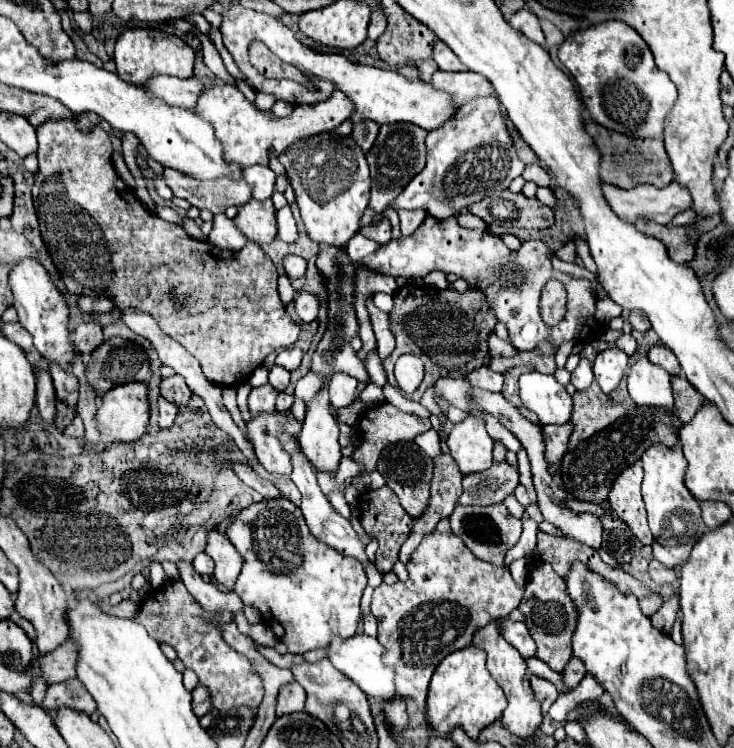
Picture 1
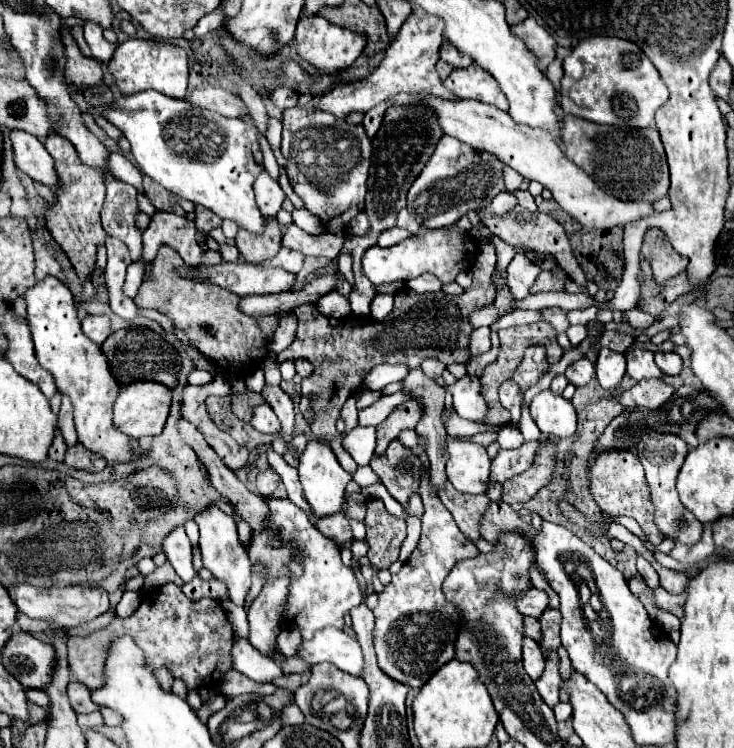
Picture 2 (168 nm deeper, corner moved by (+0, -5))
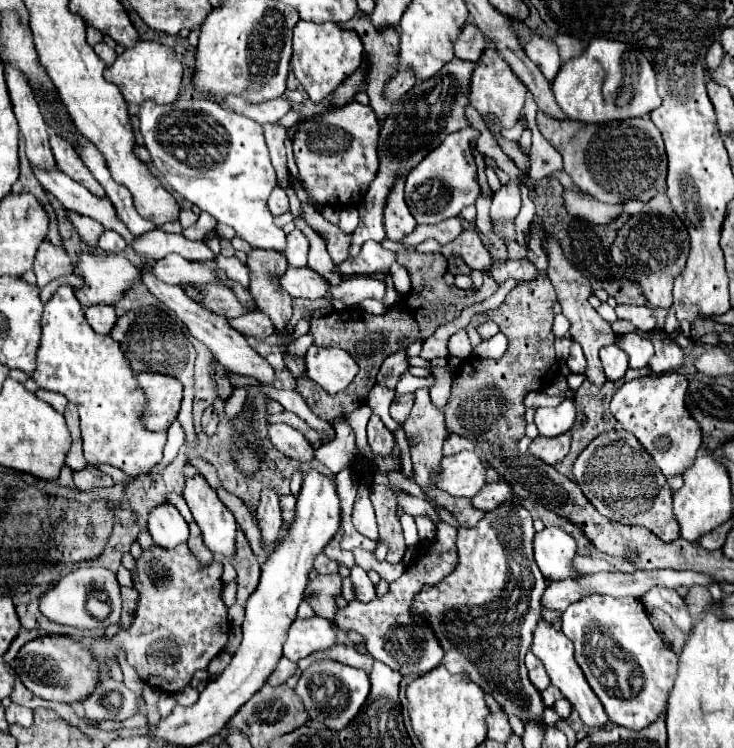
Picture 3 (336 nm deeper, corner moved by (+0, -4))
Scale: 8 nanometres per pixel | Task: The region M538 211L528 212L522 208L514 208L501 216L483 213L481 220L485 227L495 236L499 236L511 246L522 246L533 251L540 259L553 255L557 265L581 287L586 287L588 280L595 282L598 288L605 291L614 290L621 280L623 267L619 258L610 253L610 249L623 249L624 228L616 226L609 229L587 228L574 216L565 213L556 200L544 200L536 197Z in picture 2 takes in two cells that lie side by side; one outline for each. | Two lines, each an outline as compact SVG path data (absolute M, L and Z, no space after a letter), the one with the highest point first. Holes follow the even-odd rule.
M541 196L535 199L538 211L549 214L565 229L575 259L577 259L579 267L583 269L585 277L595 282L599 289L602 288L602 290L605 291L614 290L617 282L621 280L623 267L619 258L615 258L614 255L610 253L610 249L622 251L624 228L620 226L609 229L587 228L583 226L581 222L575 220L574 216L565 213L565 210L557 205L555 199L551 198L551 200L544 200Z
M514 208L501 216L483 213L481 220L488 230L511 246L526 247L526 249L533 251L540 259L549 254L553 255L557 261L556 264L569 275L571 280L574 280L581 287L586 287L588 278L585 277L583 269L579 267L577 259L575 259L565 229L549 214L541 213L541 211L533 213L522 208Z

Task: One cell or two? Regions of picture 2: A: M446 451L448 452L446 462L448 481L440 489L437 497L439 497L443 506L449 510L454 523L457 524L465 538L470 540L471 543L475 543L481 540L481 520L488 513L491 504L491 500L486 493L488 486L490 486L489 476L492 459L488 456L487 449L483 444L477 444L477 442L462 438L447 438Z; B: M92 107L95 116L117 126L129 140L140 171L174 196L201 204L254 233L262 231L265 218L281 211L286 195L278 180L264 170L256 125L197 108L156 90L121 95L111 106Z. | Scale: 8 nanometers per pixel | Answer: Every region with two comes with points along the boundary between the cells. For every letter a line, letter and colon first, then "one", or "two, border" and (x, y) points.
A: two, border (448, 480), (459, 491), (485, 493)
B: two, border (263, 170), (254, 178), (252, 189), (258, 210), (264, 218)

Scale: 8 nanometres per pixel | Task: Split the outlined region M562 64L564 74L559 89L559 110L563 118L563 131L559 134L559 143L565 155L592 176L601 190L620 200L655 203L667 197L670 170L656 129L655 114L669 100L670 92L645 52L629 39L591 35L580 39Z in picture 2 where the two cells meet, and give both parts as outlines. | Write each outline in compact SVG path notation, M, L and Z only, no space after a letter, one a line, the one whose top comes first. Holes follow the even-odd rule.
M591 35L580 39L562 64L561 114L572 114L606 126L656 129L655 114L669 100L670 92L657 68L635 42Z
M562 114L563 131L559 134L559 143L569 160L577 164L587 175L592 176L599 188L616 196L620 200L646 200L655 203L668 196L670 188L670 170L664 146L657 129L638 129L595 124L572 114Z

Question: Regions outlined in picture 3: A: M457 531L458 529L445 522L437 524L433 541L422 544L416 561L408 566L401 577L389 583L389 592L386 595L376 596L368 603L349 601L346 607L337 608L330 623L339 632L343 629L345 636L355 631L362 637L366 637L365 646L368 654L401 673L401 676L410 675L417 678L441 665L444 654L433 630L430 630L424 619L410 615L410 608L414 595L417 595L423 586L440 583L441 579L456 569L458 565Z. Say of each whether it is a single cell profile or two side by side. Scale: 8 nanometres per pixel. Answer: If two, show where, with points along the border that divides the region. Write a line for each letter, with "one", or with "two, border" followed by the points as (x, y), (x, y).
A: one

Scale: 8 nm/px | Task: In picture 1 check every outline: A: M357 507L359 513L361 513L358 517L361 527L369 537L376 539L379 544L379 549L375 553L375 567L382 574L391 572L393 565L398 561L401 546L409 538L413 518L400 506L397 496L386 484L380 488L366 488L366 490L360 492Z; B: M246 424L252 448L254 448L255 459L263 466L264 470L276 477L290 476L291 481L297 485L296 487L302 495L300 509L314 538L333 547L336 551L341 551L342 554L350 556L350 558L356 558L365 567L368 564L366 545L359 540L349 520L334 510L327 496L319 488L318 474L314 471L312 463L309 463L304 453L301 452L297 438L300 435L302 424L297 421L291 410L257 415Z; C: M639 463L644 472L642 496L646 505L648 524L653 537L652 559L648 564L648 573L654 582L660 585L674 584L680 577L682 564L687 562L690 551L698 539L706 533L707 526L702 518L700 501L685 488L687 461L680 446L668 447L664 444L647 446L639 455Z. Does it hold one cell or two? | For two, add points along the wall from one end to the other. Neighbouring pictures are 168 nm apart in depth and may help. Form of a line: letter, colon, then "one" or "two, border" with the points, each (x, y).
A: one
B: two, border (296, 437), (285, 429), (278, 434), (280, 444), (289, 456), (291, 463), (290, 475)
C: two, border (652, 558), (656, 558), (663, 565), (676, 569), (679, 572)

